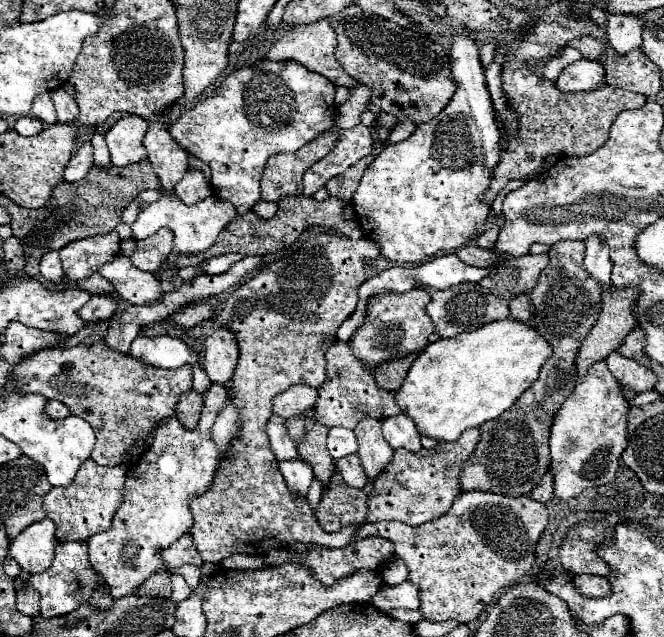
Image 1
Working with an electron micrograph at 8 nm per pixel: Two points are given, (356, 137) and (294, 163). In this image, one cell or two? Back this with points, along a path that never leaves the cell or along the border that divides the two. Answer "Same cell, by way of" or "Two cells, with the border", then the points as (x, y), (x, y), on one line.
Two cells, with the border (303, 195), (303, 175), (311, 166), (318, 163), (318, 161), (333, 150), (334, 142), (337, 140), (335, 131)

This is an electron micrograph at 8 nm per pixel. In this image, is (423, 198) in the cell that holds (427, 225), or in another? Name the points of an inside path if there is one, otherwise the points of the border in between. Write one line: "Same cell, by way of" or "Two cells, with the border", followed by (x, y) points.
Same cell, by way of (430, 212)

